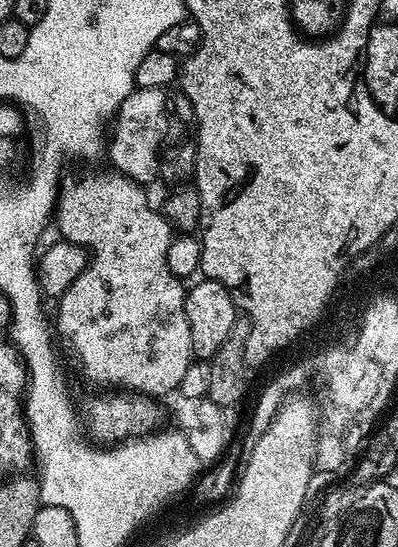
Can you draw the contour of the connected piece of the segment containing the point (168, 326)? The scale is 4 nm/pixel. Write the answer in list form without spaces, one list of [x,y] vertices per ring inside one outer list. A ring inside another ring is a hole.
[[[112,168],[106,170],[97,170],[94,174],[85,174],[82,178],[77,178],[74,182],[66,181],[60,187],[61,195],[57,198],[57,230],[62,239],[66,242],[73,242],[76,246],[93,249],[88,255],[85,267],[80,276],[71,283],[61,297],[56,299],[57,322],[55,318],[55,334],[63,345],[69,349],[69,354],[77,358],[81,365],[81,374],[89,382],[98,382],[98,387],[105,388],[124,388],[129,392],[138,394],[147,394],[150,396],[162,396],[178,389],[180,381],[183,380],[183,374],[186,372],[189,364],[194,361],[193,349],[191,348],[191,328],[187,328],[187,312],[185,311],[186,287],[182,279],[176,278],[167,268],[167,248],[173,243],[175,237],[174,227],[168,218],[160,209],[157,210],[149,203],[149,198],[144,194],[142,187],[138,183],[126,178],[123,174],[118,174]]]

